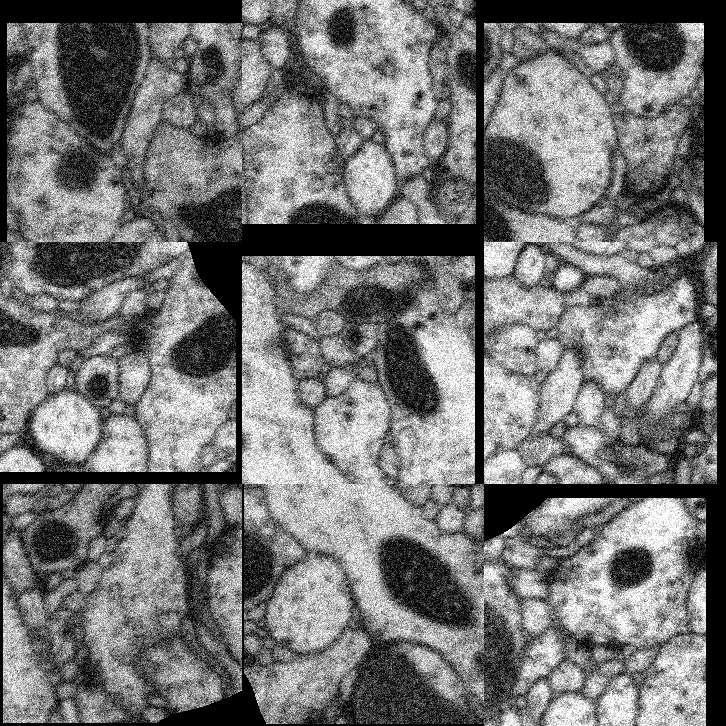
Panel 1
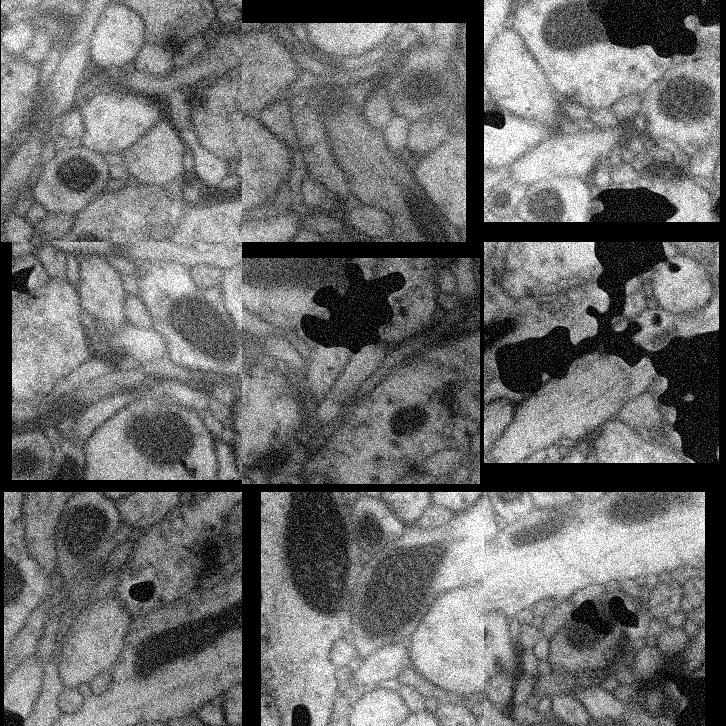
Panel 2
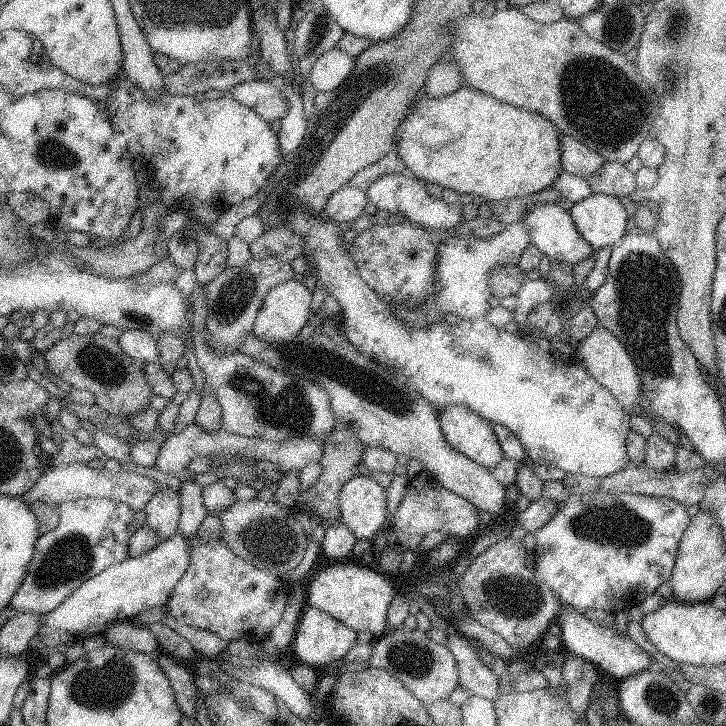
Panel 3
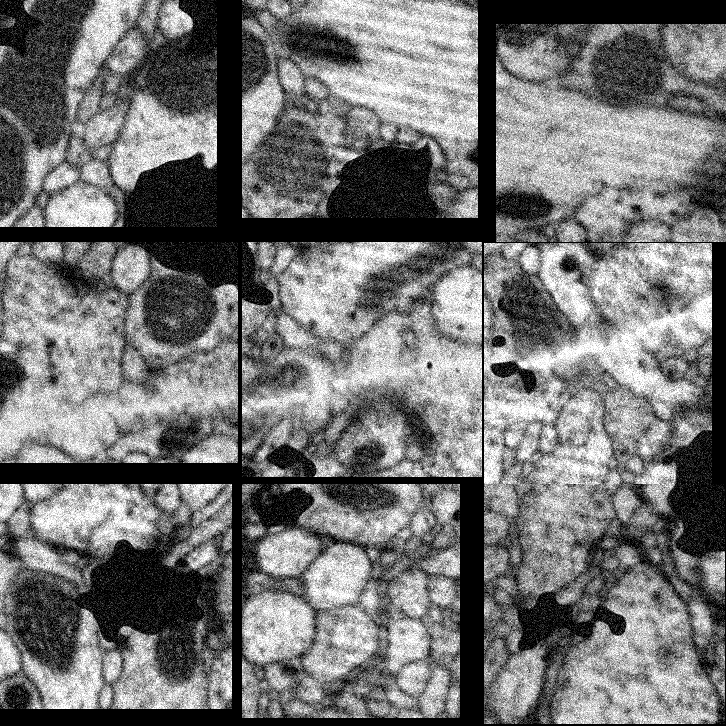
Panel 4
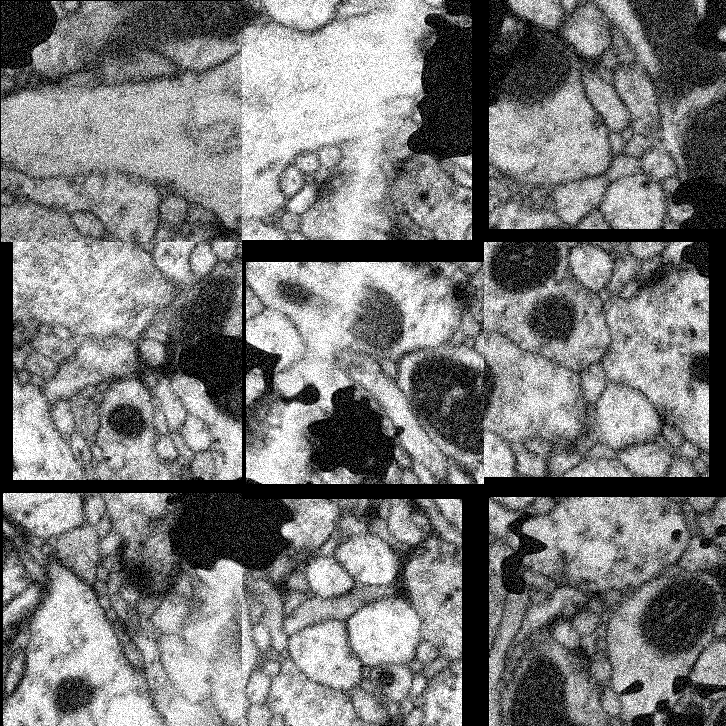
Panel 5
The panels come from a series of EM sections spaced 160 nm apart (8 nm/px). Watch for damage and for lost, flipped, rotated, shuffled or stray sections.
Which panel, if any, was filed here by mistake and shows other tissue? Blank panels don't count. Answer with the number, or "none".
none

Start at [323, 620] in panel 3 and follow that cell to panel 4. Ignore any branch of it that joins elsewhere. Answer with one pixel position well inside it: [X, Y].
[346, 637]

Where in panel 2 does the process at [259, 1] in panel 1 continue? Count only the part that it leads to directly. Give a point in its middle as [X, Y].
[21, 688]

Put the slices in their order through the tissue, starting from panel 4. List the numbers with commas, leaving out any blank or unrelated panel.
4, 5, 1, 2, 3

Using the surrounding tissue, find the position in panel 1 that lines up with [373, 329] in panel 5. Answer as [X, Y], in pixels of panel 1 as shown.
[88, 164]

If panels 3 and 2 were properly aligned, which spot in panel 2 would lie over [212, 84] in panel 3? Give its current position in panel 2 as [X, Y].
[267, 341]

